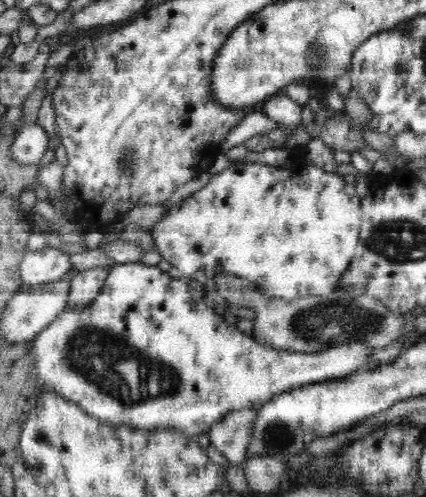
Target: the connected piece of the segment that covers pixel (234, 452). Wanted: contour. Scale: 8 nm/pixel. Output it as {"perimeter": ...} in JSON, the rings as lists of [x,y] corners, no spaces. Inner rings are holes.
{"perimeter":[[[258,407],[230,411],[209,428],[209,440],[230,462],[230,467],[245,469],[246,452]]]}

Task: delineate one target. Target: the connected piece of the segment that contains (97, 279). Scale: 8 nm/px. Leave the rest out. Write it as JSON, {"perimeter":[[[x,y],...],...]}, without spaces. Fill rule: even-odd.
{"perimeter":[[[92,268],[77,273],[70,282],[67,306],[86,308],[102,290],[109,270]]]}

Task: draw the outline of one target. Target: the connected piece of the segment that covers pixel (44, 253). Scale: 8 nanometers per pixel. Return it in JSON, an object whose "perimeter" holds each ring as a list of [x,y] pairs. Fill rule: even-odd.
{"perimeter":[[[60,248],[28,251],[19,266],[22,285],[34,286],[59,281],[71,268],[70,255]]]}

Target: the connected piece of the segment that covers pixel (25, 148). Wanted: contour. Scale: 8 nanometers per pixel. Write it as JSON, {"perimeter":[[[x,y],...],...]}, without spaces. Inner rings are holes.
{"perimeter":[[[24,126],[15,136],[8,148],[8,155],[22,165],[38,164],[44,153],[49,150],[49,137],[42,126]]]}

